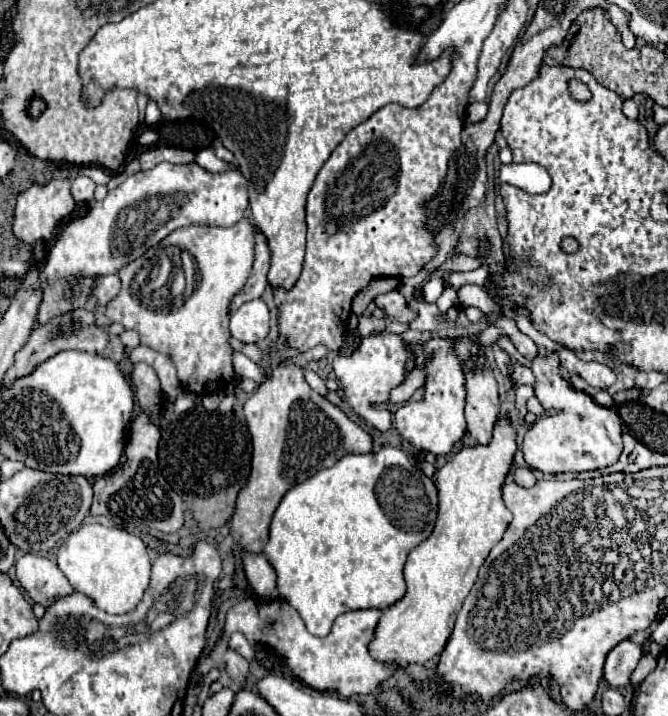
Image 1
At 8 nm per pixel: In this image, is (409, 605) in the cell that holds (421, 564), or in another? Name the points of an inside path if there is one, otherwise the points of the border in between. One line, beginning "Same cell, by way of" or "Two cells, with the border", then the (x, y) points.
Same cell, by way of (419, 584)

